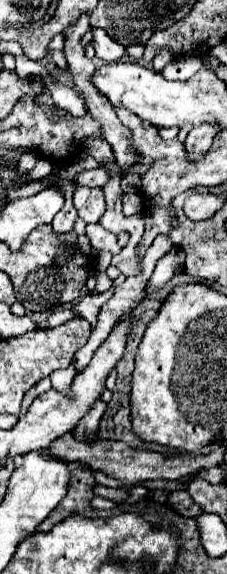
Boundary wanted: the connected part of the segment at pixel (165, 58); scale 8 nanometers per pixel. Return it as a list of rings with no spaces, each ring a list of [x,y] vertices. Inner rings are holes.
[[[167,49],[160,50],[153,59],[153,69],[155,72],[160,72],[167,64],[173,61],[173,56]]]

